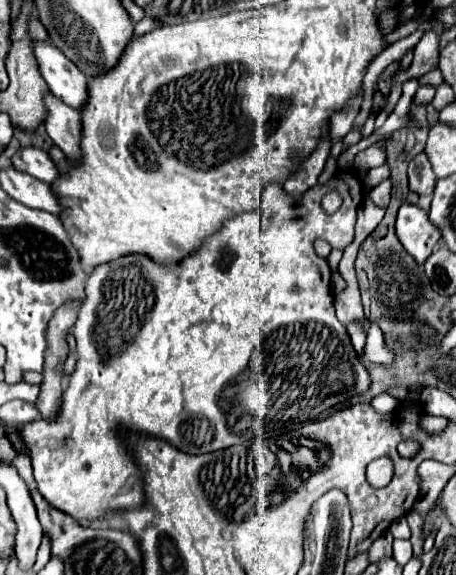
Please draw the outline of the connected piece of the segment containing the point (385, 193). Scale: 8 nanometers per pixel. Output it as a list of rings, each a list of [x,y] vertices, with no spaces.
[[[385,181],[385,183],[372,188],[367,194],[367,198],[379,207],[387,208],[389,205],[389,191],[391,191],[391,183]]]

